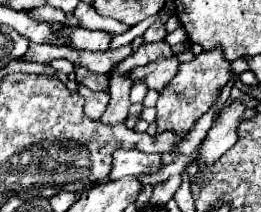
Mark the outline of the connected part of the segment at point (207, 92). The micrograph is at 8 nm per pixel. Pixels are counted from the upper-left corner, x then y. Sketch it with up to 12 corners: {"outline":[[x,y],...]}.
{"outline":[[222,49],[182,63],[156,103],[158,133],[188,133],[234,79]]}

